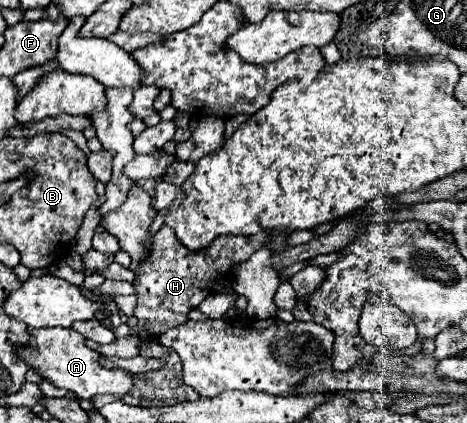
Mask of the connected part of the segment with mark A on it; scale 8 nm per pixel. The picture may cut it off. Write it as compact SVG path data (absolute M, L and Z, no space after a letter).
M50 327L50 329L30 329L36 337L36 347L20 349L20 357L34 367L44 379L68 391L100 391L98 395L114 395L116 399L126 397L132 391L132 375L124 369L106 369L100 365L102 355L86 347L86 339L72 327Z

